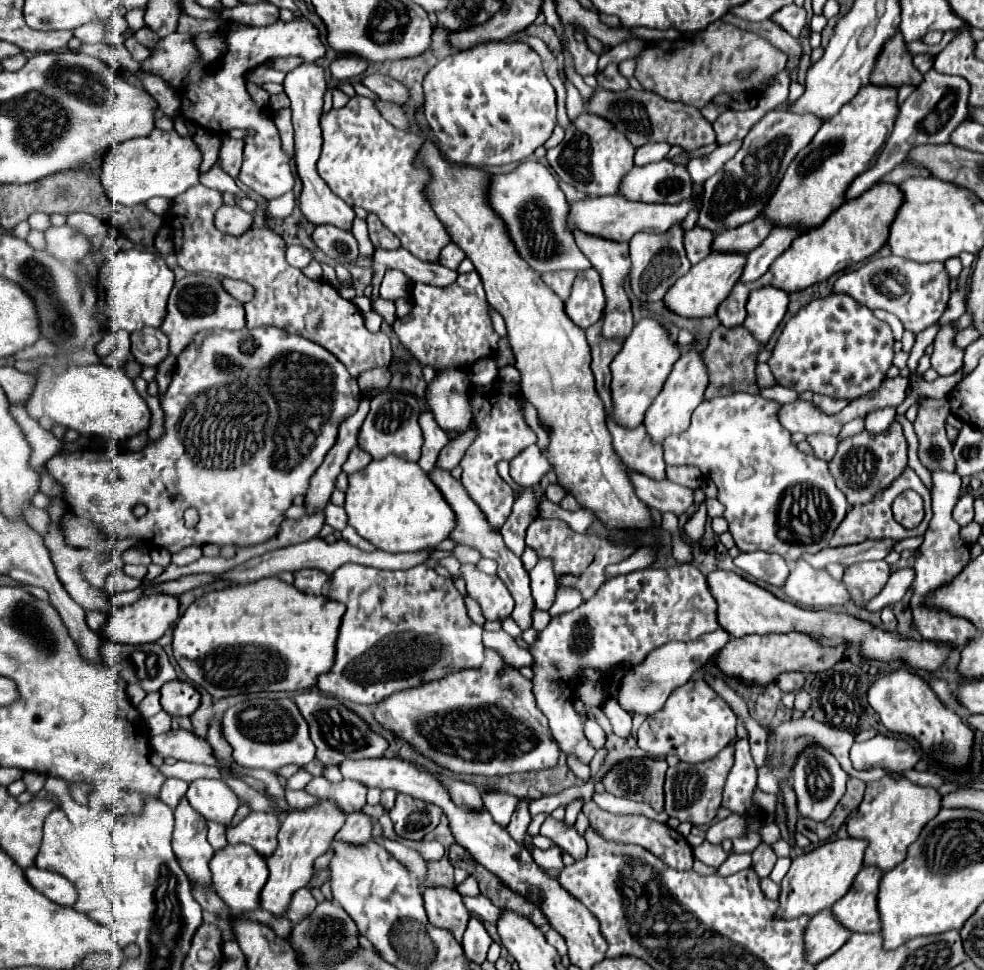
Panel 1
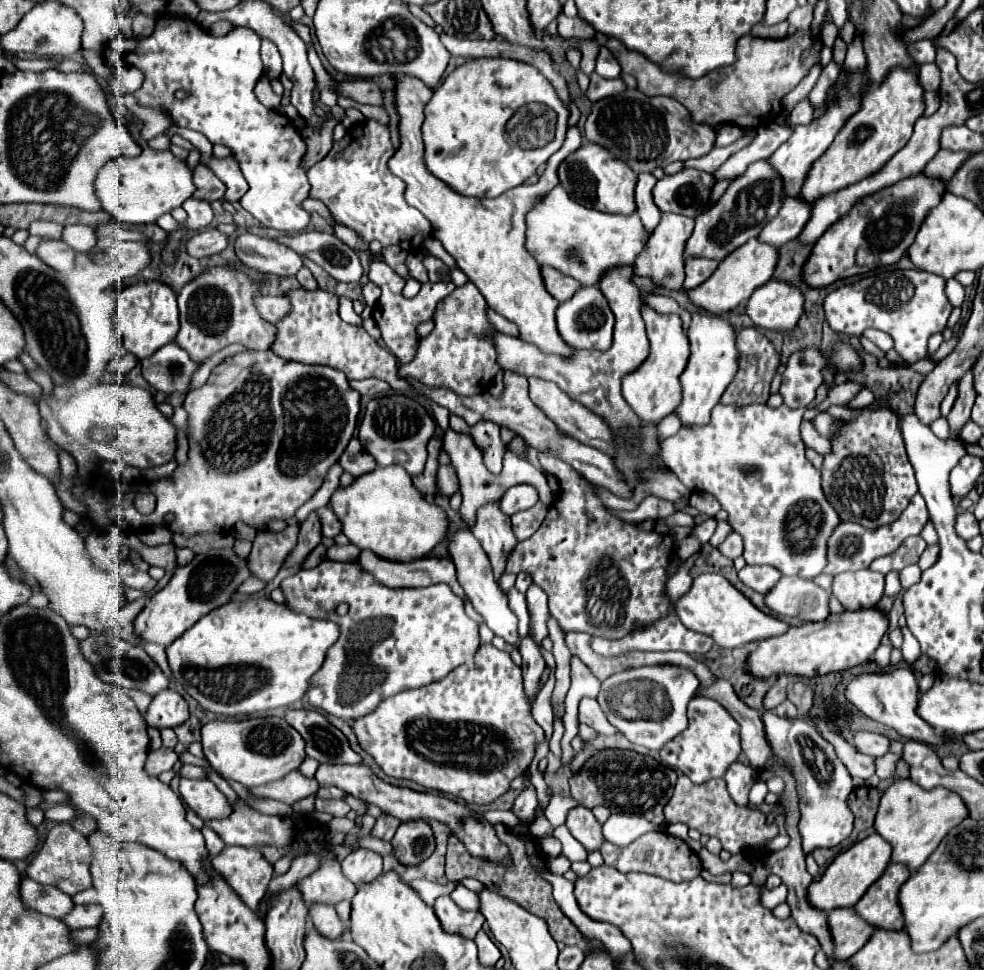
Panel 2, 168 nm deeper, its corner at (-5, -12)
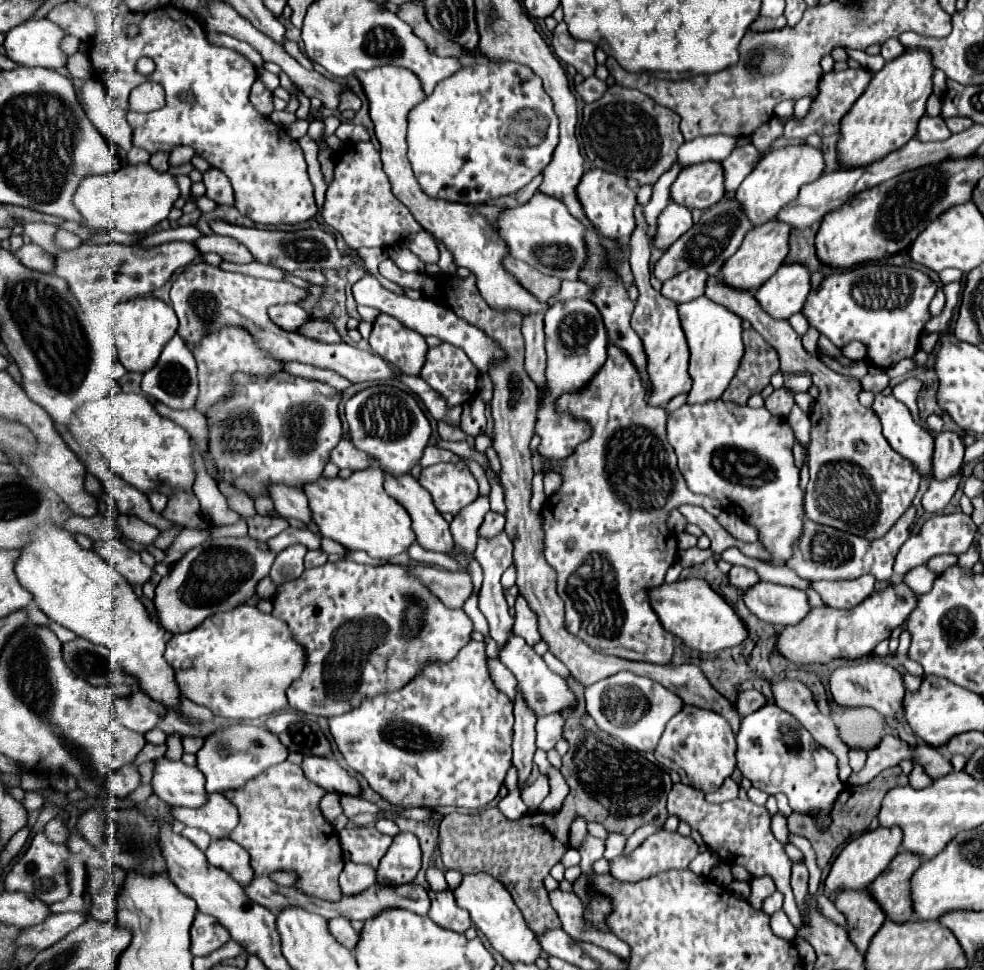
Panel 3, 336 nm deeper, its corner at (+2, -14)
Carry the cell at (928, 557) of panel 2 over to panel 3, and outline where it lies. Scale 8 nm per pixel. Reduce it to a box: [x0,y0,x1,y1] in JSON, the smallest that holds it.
[925,556,957,574]

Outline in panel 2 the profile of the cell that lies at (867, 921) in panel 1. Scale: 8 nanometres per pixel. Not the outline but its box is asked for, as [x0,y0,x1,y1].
[854,864,910,930]

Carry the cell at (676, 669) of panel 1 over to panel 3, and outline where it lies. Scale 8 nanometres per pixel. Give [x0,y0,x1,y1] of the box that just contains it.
[585,672,683,752]

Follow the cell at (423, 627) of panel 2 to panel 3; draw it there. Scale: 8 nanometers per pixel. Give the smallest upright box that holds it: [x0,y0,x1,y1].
[273,560,473,718]

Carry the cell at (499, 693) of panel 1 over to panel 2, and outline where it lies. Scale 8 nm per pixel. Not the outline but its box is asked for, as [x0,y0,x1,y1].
[352,644,544,804]

